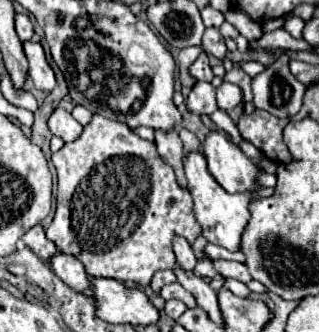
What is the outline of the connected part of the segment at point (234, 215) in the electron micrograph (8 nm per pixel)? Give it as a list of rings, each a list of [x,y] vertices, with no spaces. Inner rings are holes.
[[[190,151],[184,155],[184,171],[186,171],[186,179],[188,179],[188,191],[194,197],[194,215],[196,221],[202,227],[202,235],[210,241],[210,243],[218,243],[230,251],[238,251],[240,247],[240,235],[250,219],[250,211],[248,205],[254,197],[270,197],[274,194],[274,188],[262,187],[256,191],[247,191],[246,193],[236,193],[230,195],[226,193],[216,179],[208,173],[206,167],[206,157],[202,151]]]

